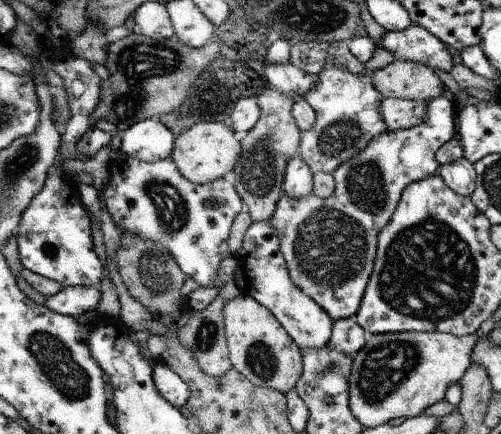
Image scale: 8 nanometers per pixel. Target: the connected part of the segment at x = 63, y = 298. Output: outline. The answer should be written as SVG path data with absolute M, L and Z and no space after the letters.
M95 286L62 288L57 294L45 297L45 305L53 312L78 317L95 310L101 302L101 292Z

